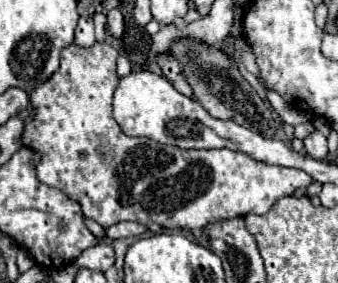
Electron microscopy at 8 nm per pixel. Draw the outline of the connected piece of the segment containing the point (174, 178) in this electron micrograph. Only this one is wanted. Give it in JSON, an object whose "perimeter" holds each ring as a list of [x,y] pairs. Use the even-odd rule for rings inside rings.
{"perimeter":[[[94,43],[88,49],[76,45],[64,47],[60,69],[30,97],[34,119],[24,131],[24,145],[42,153],[36,167],[38,179],[78,201],[88,219],[102,227],[112,227],[120,221],[138,221],[142,225],[156,223],[166,229],[196,229],[200,235],[202,227],[214,221],[246,217],[250,213],[264,215],[280,197],[292,195],[298,187],[308,187],[314,181],[304,171],[258,163],[230,149],[184,151],[180,147],[156,143],[148,137],[124,135],[112,117],[112,93],[118,85],[116,59],[118,51],[108,43]]]}

